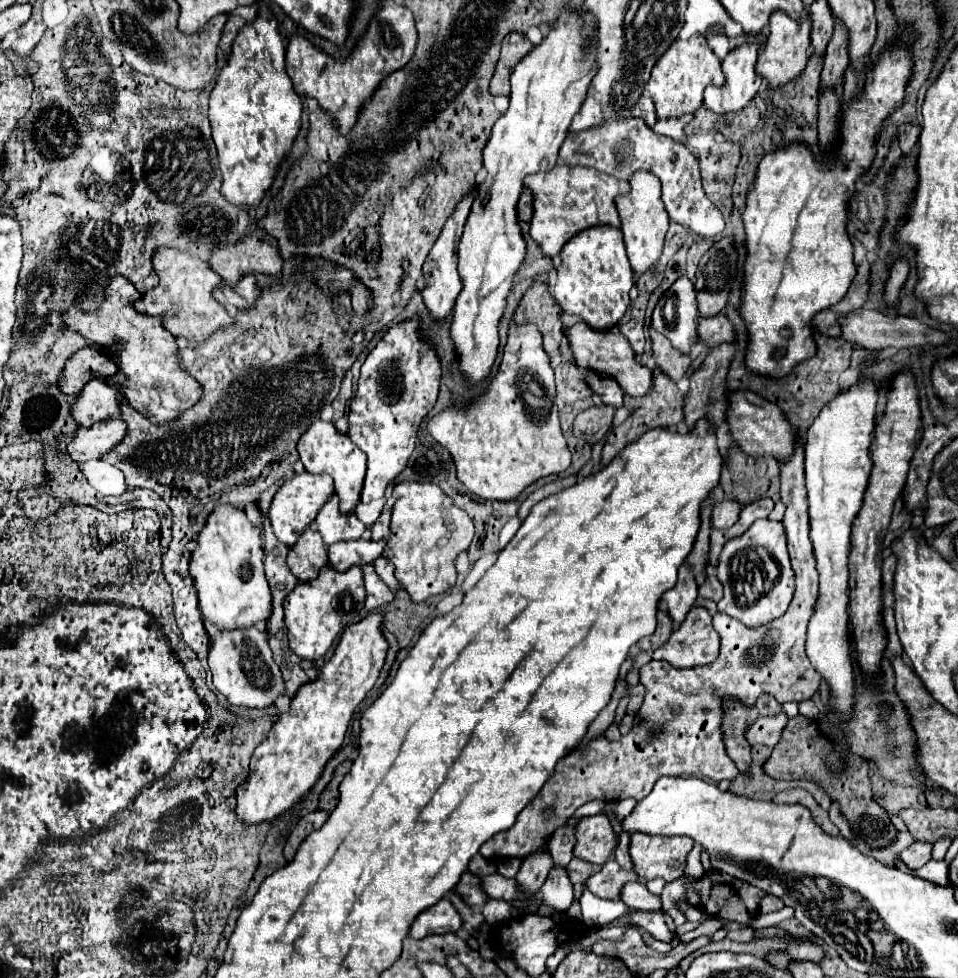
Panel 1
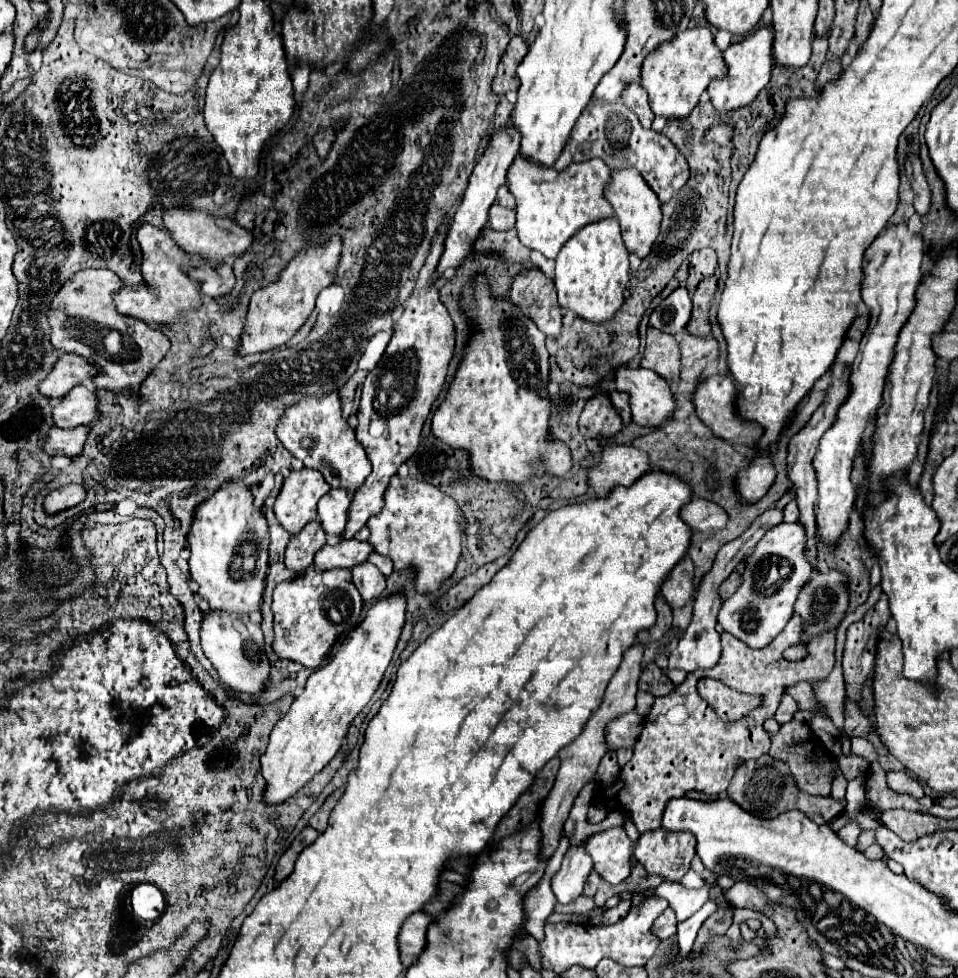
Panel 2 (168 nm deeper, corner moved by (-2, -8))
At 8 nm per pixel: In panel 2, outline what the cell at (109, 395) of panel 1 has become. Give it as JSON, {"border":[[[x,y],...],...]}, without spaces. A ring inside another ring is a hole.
{"border":[[[79,384],[71,388],[57,406],[53,406],[53,420],[57,428],[75,428],[77,424],[89,426],[95,422],[95,392]]]}

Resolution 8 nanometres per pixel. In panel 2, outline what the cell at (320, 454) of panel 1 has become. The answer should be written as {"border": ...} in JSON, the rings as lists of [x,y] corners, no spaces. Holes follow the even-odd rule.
{"border":[[[339,392],[301,398],[301,402],[283,412],[275,426],[275,434],[295,458],[299,458],[307,468],[319,470],[333,488],[355,492],[355,488],[359,488],[359,484],[363,484],[363,480],[371,474],[371,462],[367,460],[365,448],[355,438],[355,430],[349,426],[347,418],[341,414]]]}

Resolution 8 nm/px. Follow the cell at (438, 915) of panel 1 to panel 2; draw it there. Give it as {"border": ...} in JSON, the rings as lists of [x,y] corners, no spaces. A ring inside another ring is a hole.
{"border":[[[415,912],[411,914],[399,932],[399,952],[403,956],[419,956],[423,946],[425,946],[425,934],[427,926],[431,924],[431,916],[425,912]]]}

